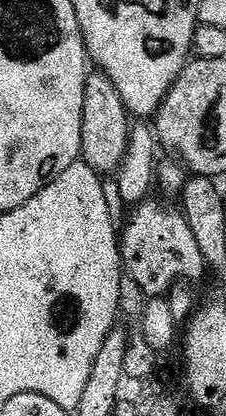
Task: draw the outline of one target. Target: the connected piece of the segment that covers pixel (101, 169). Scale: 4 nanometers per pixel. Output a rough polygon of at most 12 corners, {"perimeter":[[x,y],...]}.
{"perimeter":[[86,75],[80,159],[116,173],[131,127],[115,82]]}

